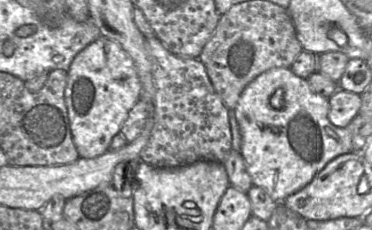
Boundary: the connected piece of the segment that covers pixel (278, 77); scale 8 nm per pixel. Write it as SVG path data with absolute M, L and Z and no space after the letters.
M273 68L263 72L252 80L240 95L237 106L233 110L233 114L238 122L241 136L240 154L243 157L246 170L251 177L253 185L263 188L277 203L283 203L288 196L307 186L331 160L337 156L353 152L350 133L346 128L334 126L328 120L328 111L328 99L313 92L308 81L295 75L290 68Z

